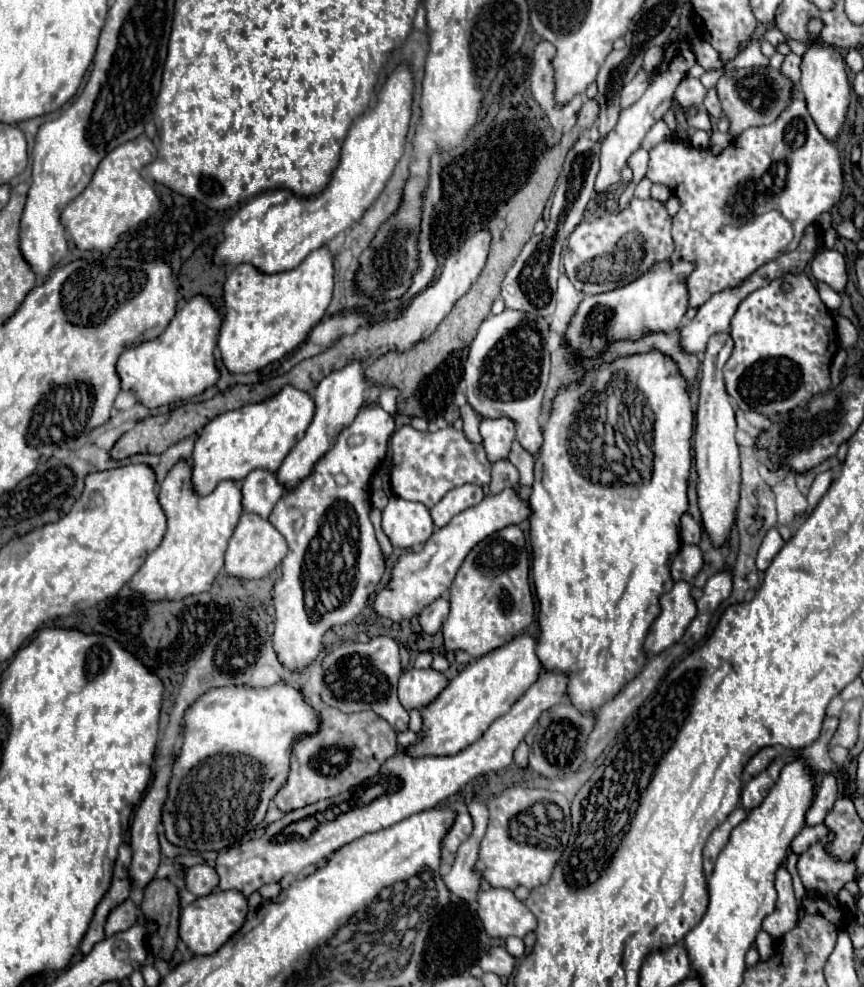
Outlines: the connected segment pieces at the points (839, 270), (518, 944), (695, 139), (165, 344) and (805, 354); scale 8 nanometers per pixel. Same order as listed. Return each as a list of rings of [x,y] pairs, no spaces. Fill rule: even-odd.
[[[822,248],[812,260],[812,276],[818,282],[828,284],[832,290],[844,292],[848,274],[846,274],[846,264],[844,264],[842,254],[836,250]]]
[[[508,938],[506,940],[506,950],[514,956],[514,958],[522,958],[524,956],[524,942],[520,938]]]
[[[696,130],[695,133],[689,138],[691,146],[701,149],[708,147],[709,140],[710,135],[703,130]]]
[[[206,296],[190,298],[186,306],[176,312],[172,322],[158,338],[126,348],[120,354],[116,368],[122,380],[122,388],[136,390],[138,400],[148,408],[172,404],[202,394],[220,378],[214,360],[214,348],[222,322],[224,314],[216,310]]]
[[[786,272],[784,276],[748,294],[740,302],[732,318],[730,336],[734,340],[734,352],[724,366],[724,380],[726,380],[728,394],[734,398],[740,410],[746,410],[746,404],[748,404],[750,410],[760,412],[764,416],[784,414],[798,406],[808,404],[812,396],[828,390],[830,386],[828,368],[838,350],[836,324],[832,314],[820,300],[818,288],[804,272]],[[784,284],[790,284],[790,292],[782,290]]]

